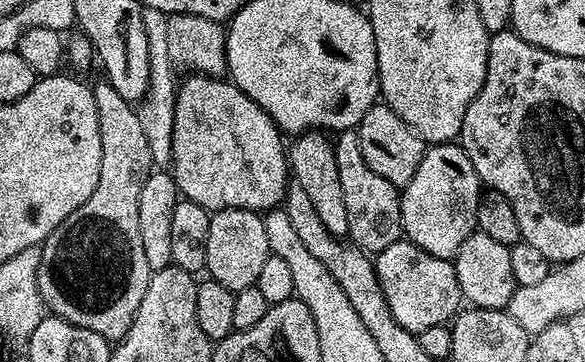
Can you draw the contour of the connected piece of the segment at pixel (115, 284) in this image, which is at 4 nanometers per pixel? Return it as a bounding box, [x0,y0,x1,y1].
[37,79,153,343]

